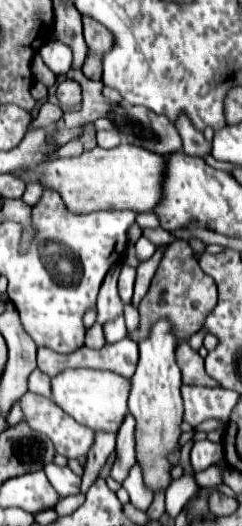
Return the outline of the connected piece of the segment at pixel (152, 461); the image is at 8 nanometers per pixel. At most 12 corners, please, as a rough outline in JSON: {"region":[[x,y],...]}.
{"region":[[167,319],[139,343],[129,411],[145,487],[167,491],[183,421]]}

